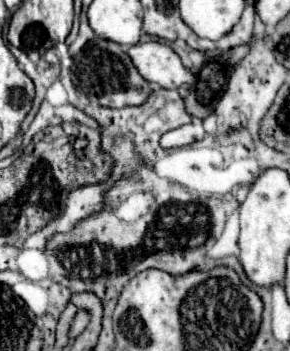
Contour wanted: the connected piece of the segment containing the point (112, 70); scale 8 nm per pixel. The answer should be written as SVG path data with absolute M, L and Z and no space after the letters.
M106 41L102 47L88 45L74 57L74 63L76 63L78 87L82 87L82 91L90 93L92 97L96 97L96 101L102 107L120 109L120 107L130 107L130 105L142 105L150 93L150 85L136 71L126 51L116 43Z

